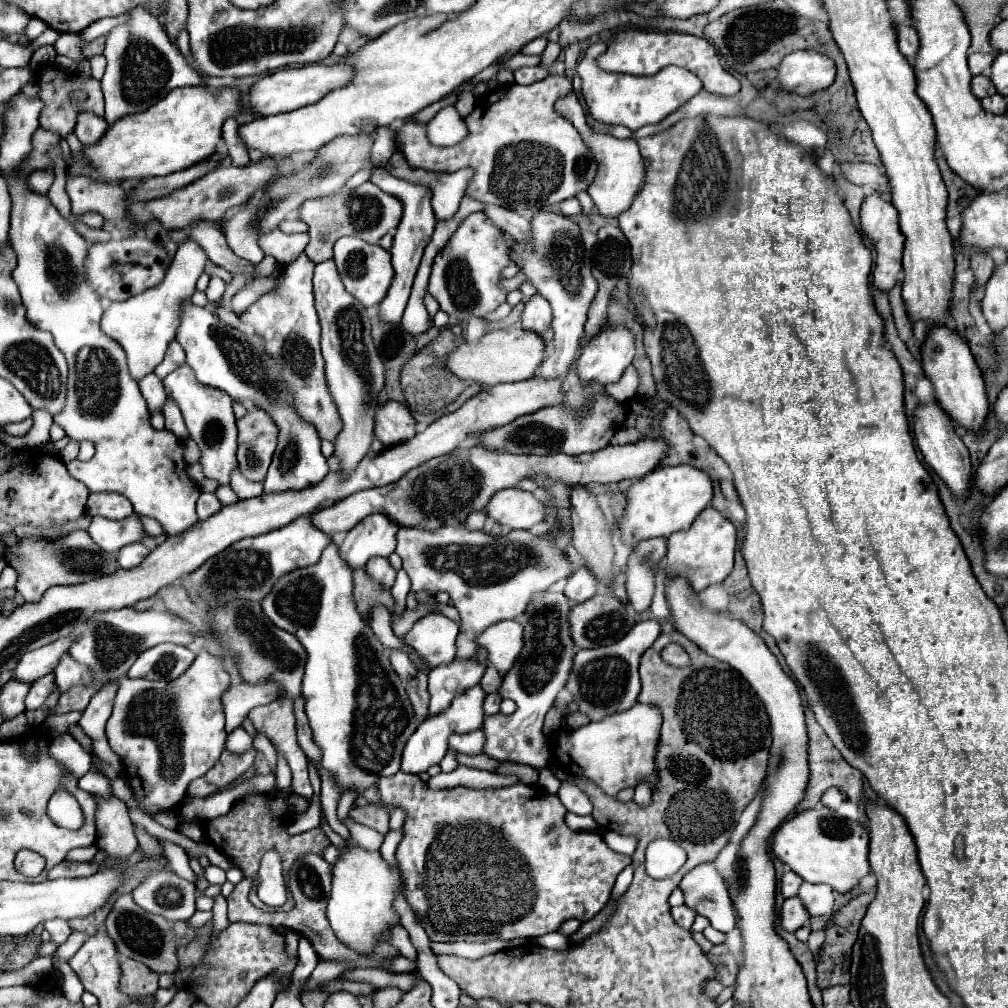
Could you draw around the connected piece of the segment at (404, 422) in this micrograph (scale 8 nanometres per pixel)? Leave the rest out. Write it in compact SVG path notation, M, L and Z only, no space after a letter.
M387 400L375 414L375 438L383 446L395 446L415 436L415 418L401 402Z

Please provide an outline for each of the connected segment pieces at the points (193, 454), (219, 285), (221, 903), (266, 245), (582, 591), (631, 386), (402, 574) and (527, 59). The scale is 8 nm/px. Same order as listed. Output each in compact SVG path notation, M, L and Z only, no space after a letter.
M189 438L189 440L185 440L183 446L185 446L185 460L187 460L187 464L197 464L199 462L199 456L201 456L197 444Z
M209 276L209 286L207 286L207 300L217 302L225 292L225 282L219 276Z
M217 896L215 898L215 906L213 906L213 930L211 930L211 936L217 936L227 926L229 926L229 920L227 920L227 902L225 902L223 896Z
M281 230L263 234L259 238L263 252L269 256L275 256L281 266L291 264L295 260L295 256L303 254L307 242L309 242L307 234L285 234Z
M581 566L577 572L573 572L569 578L567 578L567 586L565 586L565 596L573 602L581 602L581 600L589 600L591 596L597 594L597 580L595 580L595 574L587 568L587 566Z
M629 366L617 382L605 384L605 392L609 396L613 396L615 400L619 400L619 402L635 398L637 396L637 388L639 388L639 374L637 374L637 370L633 366Z
M399 570L399 572L397 572L395 584L393 584L393 588L391 588L391 594L393 594L395 602L397 602L397 608L403 610L403 608L405 608L405 598L407 598L407 594L409 594L409 576L407 576L405 570Z
M515 54L511 60L507 60L507 62L503 62L501 64L501 68L509 68L511 72L515 72L517 68L521 68L521 66L539 66L541 64L541 56L525 56L525 54Z

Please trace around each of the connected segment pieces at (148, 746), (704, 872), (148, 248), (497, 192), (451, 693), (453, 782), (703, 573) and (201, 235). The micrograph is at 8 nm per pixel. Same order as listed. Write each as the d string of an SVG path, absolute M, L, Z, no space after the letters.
M201 650L193 660L193 664L177 680L171 682L165 680L151 682L143 678L119 680L113 714L107 720L107 740L111 750L121 758L133 794L143 808L151 812L173 808L185 798L189 782L203 776L219 760L225 746L225 730L223 730L225 714L223 714L221 696L225 694L229 684L231 678L223 666L223 658L213 656L207 650Z
M713 862L699 864L691 872L687 872L679 888L683 890L683 894L691 894L687 906L709 918L715 930L727 934L735 928L735 914L727 896L727 886Z
M145 234L111 238L109 242L101 242L89 248L87 254L87 278L91 286L101 298L121 302L129 296L141 294L163 282L169 270L169 254L161 242L147 238Z
M547 76L529 86L499 86L475 104L467 116L469 134L459 144L447 148L433 146L425 136L425 124L407 120L397 132L397 146L411 168L457 172L459 168L471 166L475 176L467 188L467 196L515 212L541 210L545 204L575 198L595 180L597 160L591 148L573 124L553 110L555 100L571 90L571 80L565 76Z
M477 654L469 658L455 658L449 664L441 664L429 672L429 714L443 712L451 700L471 688L477 686L487 670L487 664L479 662Z
M464 765L457 766L453 772L441 772L433 778L429 778L431 788L455 788L455 786L465 786L465 788L477 788L477 790L487 790L488 788L503 788L521 782L515 774L497 774L477 768L469 768Z
M709 506L701 512L701 516L691 524L689 530L681 530L669 536L667 540L669 550L663 562L681 562L681 568L671 570L667 566L667 576L685 576L691 582L693 592L699 594L703 588L723 582L729 576L729 572L733 570L735 544L737 544L737 530L733 522L727 520L719 510Z
M217 222L215 224L195 224L195 228L191 228L191 236L207 252L207 256L211 258L215 266L225 268L231 274L243 274L247 280L257 278L257 266L231 252L221 232L221 226Z

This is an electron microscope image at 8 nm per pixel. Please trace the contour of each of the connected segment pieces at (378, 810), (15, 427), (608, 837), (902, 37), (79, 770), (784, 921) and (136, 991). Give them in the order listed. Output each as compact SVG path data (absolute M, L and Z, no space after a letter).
M375 804L355 806L349 812L349 818L353 818L359 824L371 824L371 828L381 834L389 832L389 812L385 806L379 806L379 804L377 806Z
M23 420L23 422L13 422L13 424L5 424L5 432L11 436L23 436L29 428L31 428L31 420Z
M605 834L603 836L605 842L609 844L611 850L619 852L619 854L627 854L627 856L633 856L635 848L637 848L637 836L623 836L623 834Z
M897 24L897 38L899 38L899 48L901 48L901 54L905 58L915 58L917 52L919 52L919 34L915 32L915 28L907 28L907 26L901 26Z
M59 734L51 740L51 756L55 756L59 762L65 764L67 770L71 770L77 778L81 778L91 768L91 756L71 740L71 736Z
M793 896L793 898L787 898L783 902L783 908L781 908L781 926L787 930L787 932L795 932L797 928L801 928L807 920L809 920L809 912L807 908L803 906L801 898L799 896Z
M123 958L121 970L123 970L121 986L123 986L123 992L127 992L129 996L153 996L157 992L159 976L151 972L145 964Z

